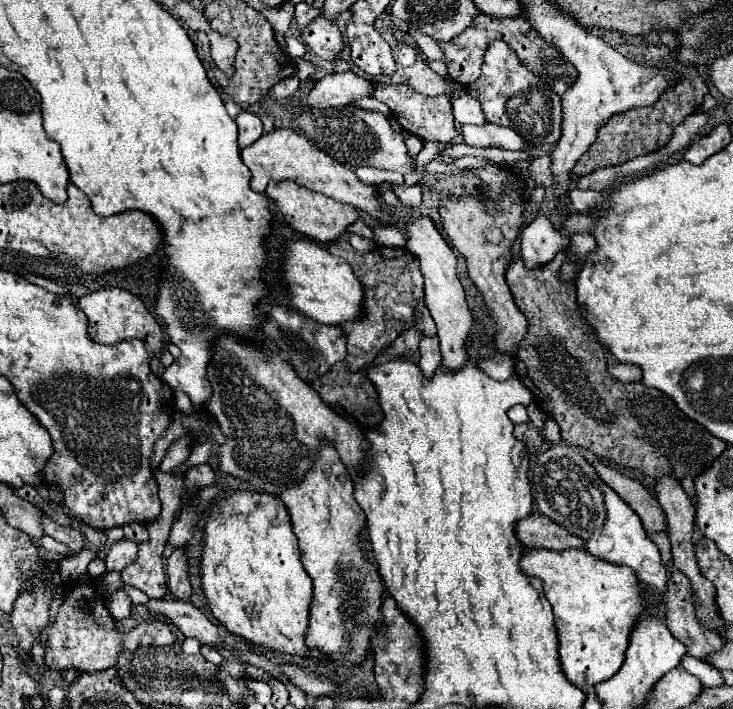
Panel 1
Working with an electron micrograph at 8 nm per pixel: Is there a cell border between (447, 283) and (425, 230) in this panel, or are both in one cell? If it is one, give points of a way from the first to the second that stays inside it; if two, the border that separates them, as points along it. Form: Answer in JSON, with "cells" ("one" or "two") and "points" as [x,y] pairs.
{"cells":"one","points":[[444,282]]}

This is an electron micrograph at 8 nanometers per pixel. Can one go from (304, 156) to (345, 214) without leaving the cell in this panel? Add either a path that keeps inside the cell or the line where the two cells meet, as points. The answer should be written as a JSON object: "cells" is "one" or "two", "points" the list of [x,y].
{"cells":"two","points":[[265,194],[270,182],[289,180],[311,191],[332,197],[335,201],[353,205],[359,211]]}

